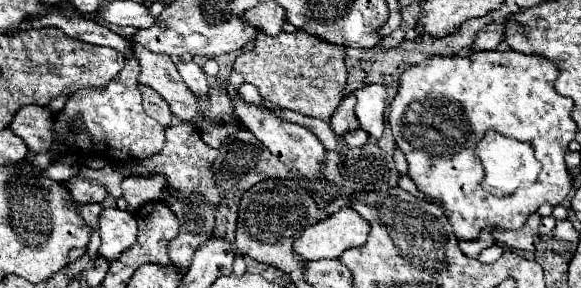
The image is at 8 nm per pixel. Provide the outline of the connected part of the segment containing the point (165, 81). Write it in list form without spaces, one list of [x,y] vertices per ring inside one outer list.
[[[130,40],[130,44],[132,44],[132,54],[134,54],[134,58],[140,62],[138,82],[144,84],[144,86],[150,86],[152,90],[156,90],[156,92],[158,92],[158,94],[168,102],[172,114],[176,114],[182,122],[192,120],[192,118],[196,116],[196,110],[198,110],[198,108],[196,108],[196,100],[194,100],[194,94],[186,88],[182,76],[178,74],[176,64],[172,62],[172,58],[166,56],[166,54],[152,54],[150,50],[142,48],[140,44],[134,44],[132,40]]]

